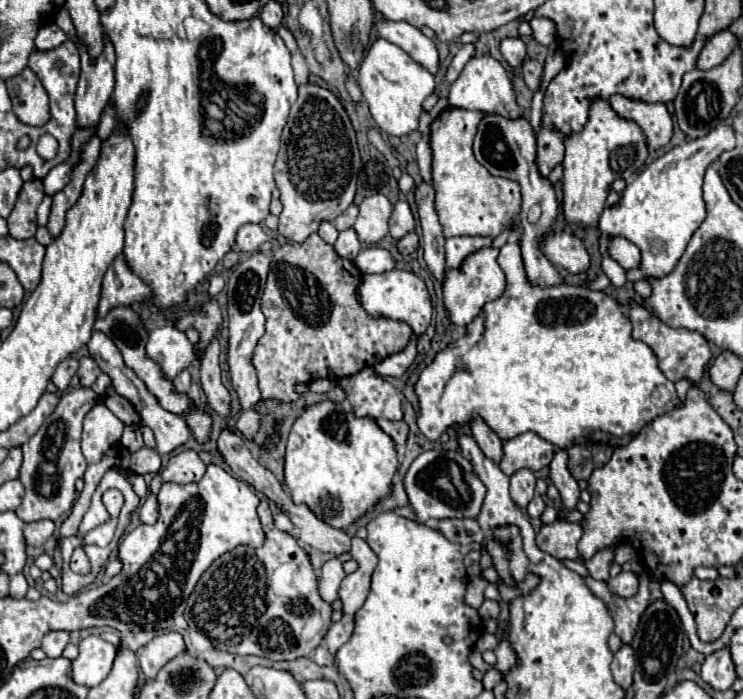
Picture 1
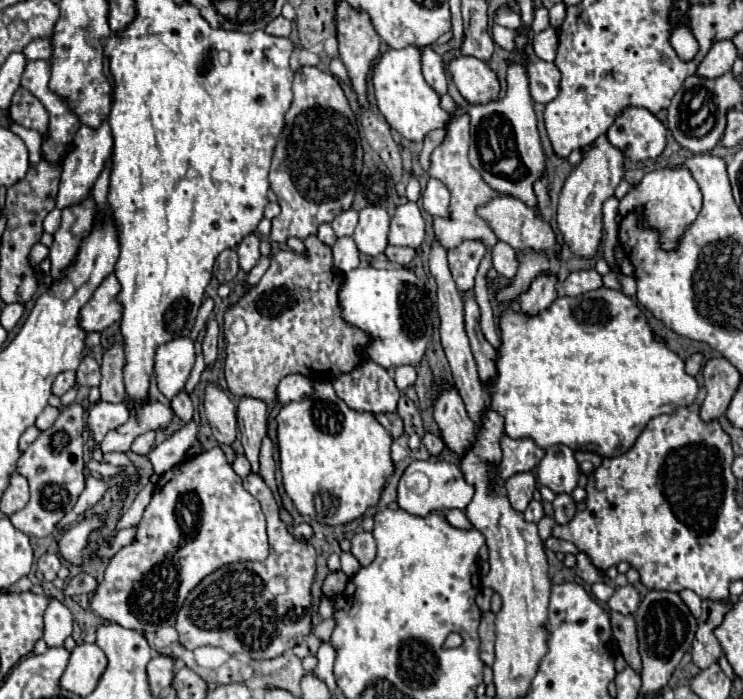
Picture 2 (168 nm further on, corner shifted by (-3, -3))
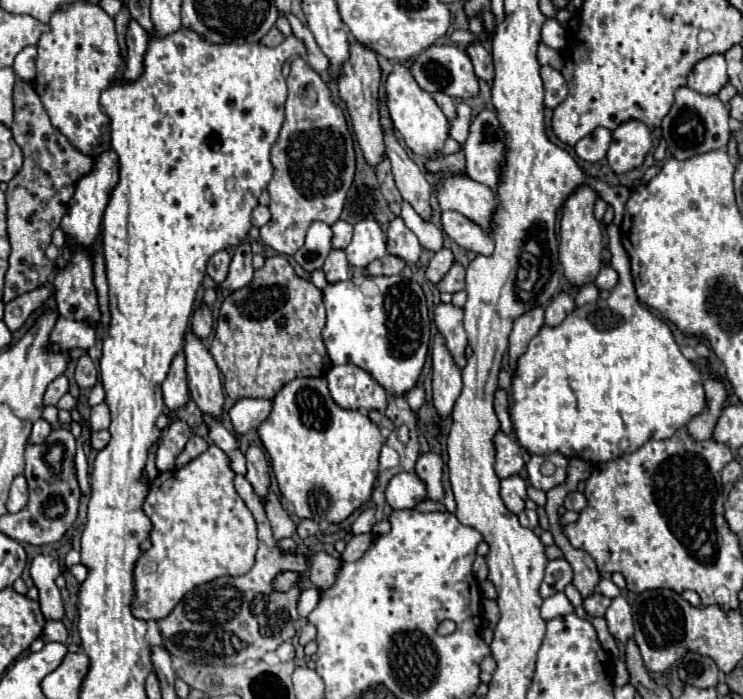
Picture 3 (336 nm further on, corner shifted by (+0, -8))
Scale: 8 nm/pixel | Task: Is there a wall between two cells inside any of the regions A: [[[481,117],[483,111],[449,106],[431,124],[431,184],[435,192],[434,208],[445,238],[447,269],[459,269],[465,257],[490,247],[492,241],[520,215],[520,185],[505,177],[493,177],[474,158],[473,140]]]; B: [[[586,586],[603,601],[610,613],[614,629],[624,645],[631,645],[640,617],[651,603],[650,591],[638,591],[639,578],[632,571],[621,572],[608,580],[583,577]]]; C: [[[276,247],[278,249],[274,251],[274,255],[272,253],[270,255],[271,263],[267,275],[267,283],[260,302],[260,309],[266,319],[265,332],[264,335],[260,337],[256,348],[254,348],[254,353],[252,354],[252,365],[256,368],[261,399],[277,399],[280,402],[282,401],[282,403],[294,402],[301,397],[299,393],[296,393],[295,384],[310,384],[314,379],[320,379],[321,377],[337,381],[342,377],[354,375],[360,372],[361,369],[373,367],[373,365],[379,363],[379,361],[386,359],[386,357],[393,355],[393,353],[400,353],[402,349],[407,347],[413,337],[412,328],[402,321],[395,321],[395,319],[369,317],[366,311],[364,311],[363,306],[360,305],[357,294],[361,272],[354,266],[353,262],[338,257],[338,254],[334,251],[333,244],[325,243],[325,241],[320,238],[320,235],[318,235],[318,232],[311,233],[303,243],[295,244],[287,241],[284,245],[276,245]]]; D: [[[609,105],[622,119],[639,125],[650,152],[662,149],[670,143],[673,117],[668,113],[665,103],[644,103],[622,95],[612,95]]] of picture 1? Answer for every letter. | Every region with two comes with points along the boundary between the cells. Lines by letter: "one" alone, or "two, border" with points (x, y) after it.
A: two, border (445, 238), (456, 235), (481, 235), (488, 236), (492, 240)
B: two, border (606, 582), (609, 590), (618, 596), (631, 597), (638, 592)
C: one
D: one

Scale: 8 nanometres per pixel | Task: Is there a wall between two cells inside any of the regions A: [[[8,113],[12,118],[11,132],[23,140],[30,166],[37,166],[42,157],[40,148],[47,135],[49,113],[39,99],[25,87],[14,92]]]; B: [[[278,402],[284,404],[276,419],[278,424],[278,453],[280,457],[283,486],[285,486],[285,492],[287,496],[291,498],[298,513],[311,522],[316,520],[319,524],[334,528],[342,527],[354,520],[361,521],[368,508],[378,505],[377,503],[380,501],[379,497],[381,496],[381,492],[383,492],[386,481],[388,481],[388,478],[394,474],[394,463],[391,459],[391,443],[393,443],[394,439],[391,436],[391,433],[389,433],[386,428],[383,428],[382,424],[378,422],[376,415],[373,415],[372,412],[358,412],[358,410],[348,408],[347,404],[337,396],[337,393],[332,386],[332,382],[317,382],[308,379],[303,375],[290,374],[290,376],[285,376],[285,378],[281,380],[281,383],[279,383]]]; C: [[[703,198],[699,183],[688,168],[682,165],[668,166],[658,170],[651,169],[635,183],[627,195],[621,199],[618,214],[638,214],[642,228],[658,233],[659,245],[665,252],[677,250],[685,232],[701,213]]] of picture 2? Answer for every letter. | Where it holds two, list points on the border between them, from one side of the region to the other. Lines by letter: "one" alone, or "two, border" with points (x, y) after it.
A: two, border (12, 123), (16, 122), (34, 129), (43, 137)
B: two, border (314, 381), (313, 391), (309, 395), (300, 400), (284, 404)
C: one

